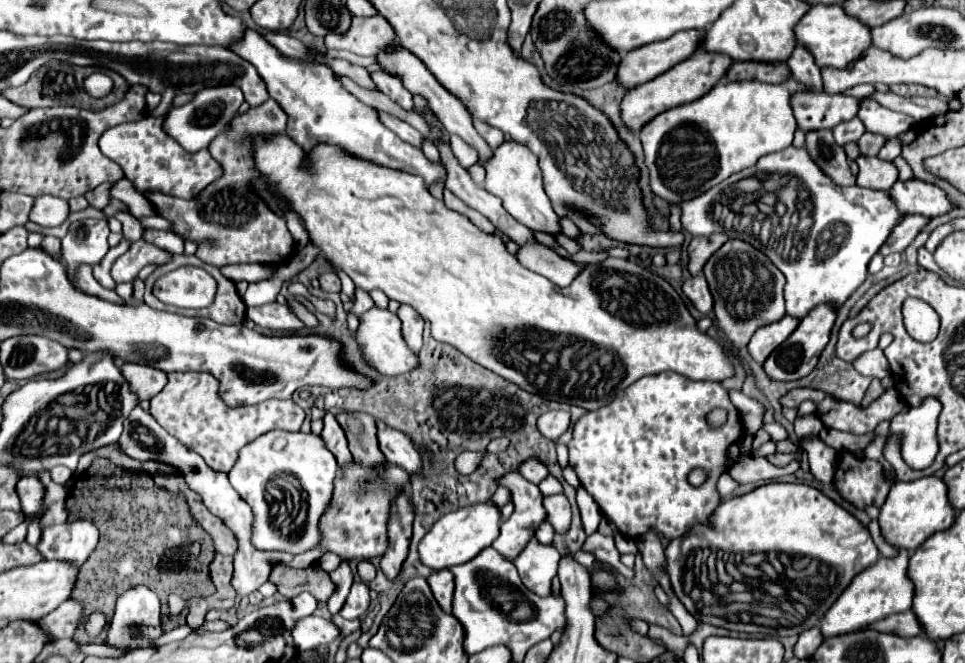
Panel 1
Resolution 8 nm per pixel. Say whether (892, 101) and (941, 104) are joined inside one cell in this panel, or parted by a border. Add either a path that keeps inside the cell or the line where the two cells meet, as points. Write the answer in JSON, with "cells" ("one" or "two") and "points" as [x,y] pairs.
{"cells":"one","points":[[918,110]]}

